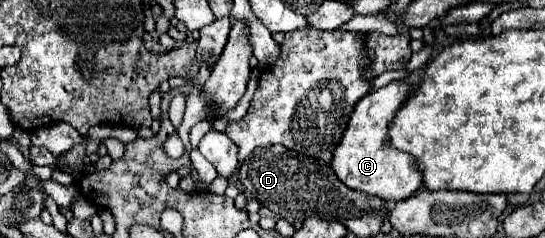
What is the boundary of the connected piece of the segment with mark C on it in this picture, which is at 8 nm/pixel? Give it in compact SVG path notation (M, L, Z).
M392 82L372 94L366 94L354 108L348 128L334 150L332 170L336 172L338 180L344 182L348 188L364 192L370 196L377 196L388 202L398 202L412 196L420 186L422 178L414 164L414 158L406 152L398 152L388 144L388 124L408 98L410 88L404 82Z

